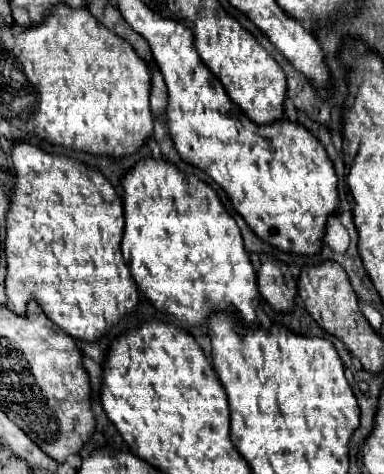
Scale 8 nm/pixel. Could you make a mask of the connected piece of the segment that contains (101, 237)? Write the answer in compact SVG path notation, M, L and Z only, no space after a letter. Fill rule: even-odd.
M14 141L12 145L12 195L6 213L6 295L16 313L26 311L30 299L38 301L44 313L72 337L96 341L102 337L122 315L130 313L138 303L138 289L122 259L120 239L124 231L122 199L110 181L86 163L70 157L48 153L32 143Z

